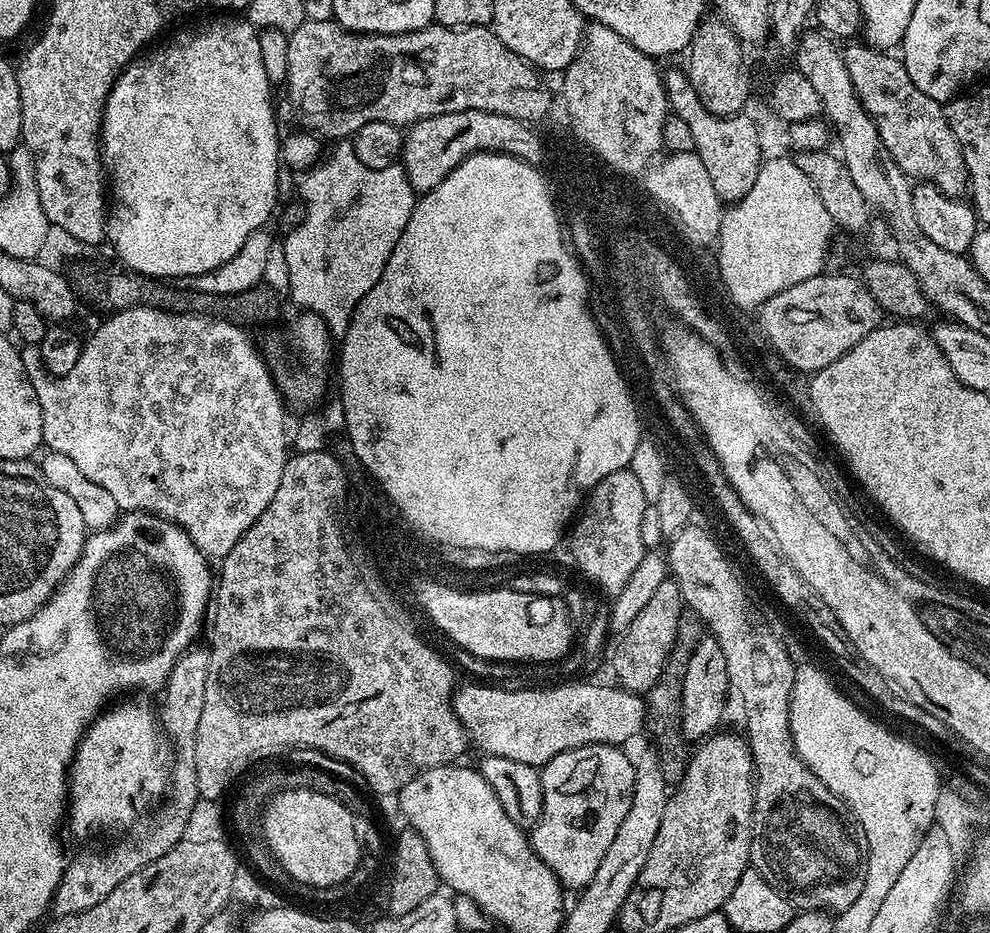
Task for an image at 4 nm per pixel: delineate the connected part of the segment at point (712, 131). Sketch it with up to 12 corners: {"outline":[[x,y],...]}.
{"outline":[[663,73],[671,115],[721,201],[741,200],[762,163],[748,114],[710,114],[687,75]]}

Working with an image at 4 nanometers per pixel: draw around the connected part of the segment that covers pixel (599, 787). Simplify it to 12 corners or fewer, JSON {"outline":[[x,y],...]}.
{"outline":[[615,744],[543,765],[530,847],[563,887],[592,881],[630,810]]}

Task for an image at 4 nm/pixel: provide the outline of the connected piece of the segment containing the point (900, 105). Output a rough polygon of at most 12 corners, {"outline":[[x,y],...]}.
{"outline":[[842,52],[856,96],[904,175],[969,191],[942,104],[899,55]]}

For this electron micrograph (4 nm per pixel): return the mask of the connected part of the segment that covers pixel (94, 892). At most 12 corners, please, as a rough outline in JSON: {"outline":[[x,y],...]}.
{"outline":[[171,781],[137,840],[67,861],[51,911],[81,914],[183,840],[200,791]]}

